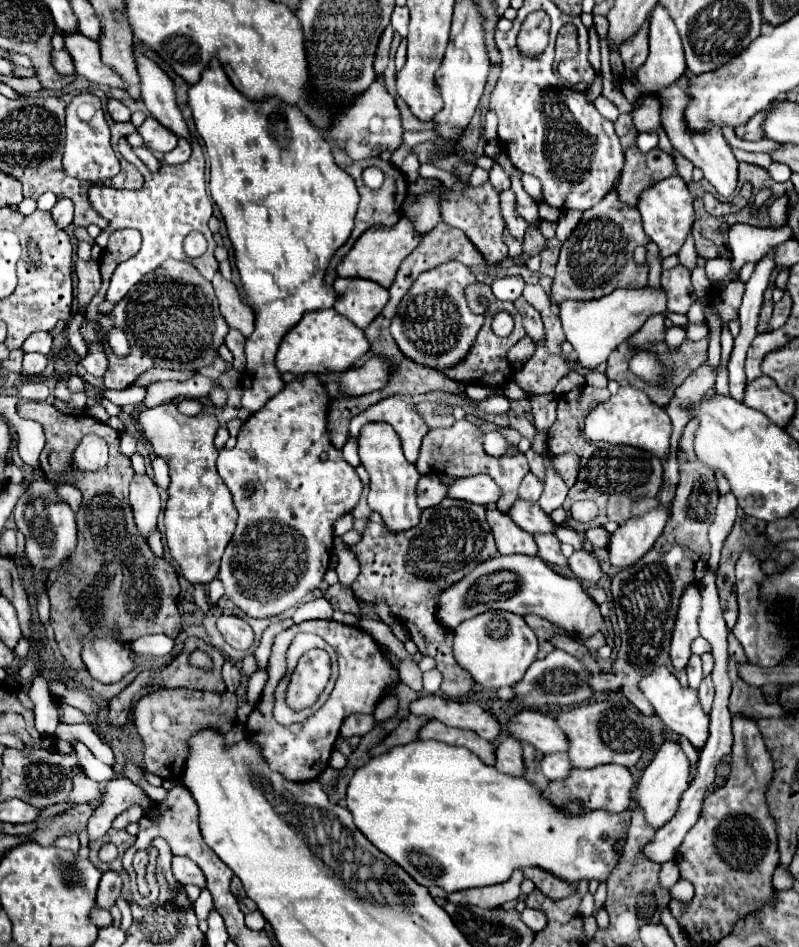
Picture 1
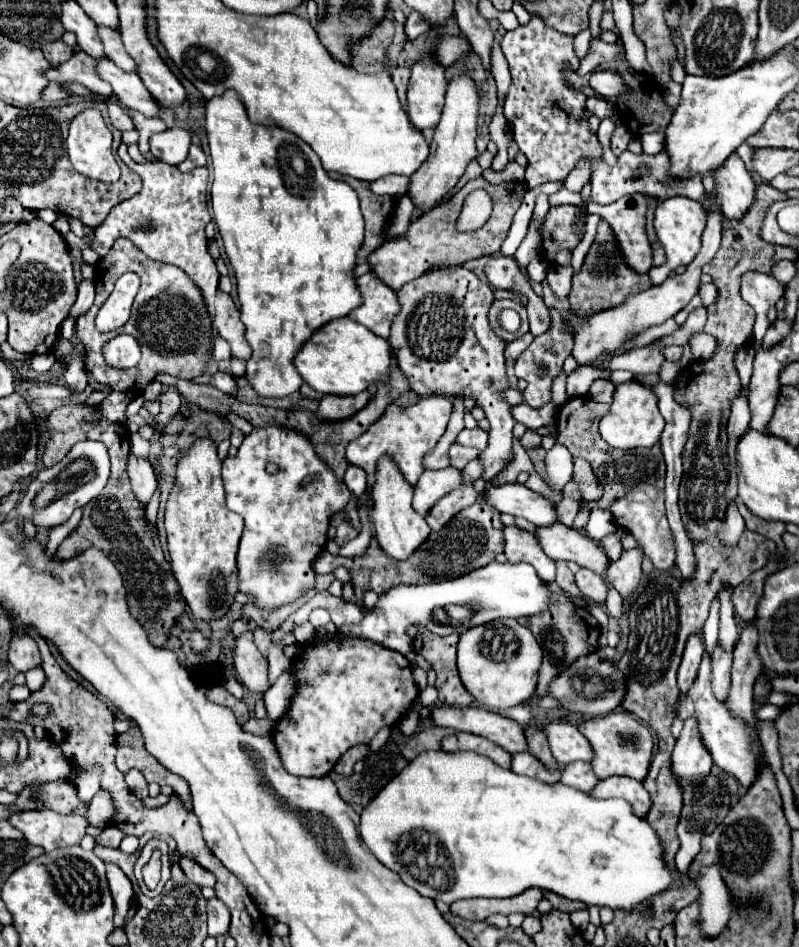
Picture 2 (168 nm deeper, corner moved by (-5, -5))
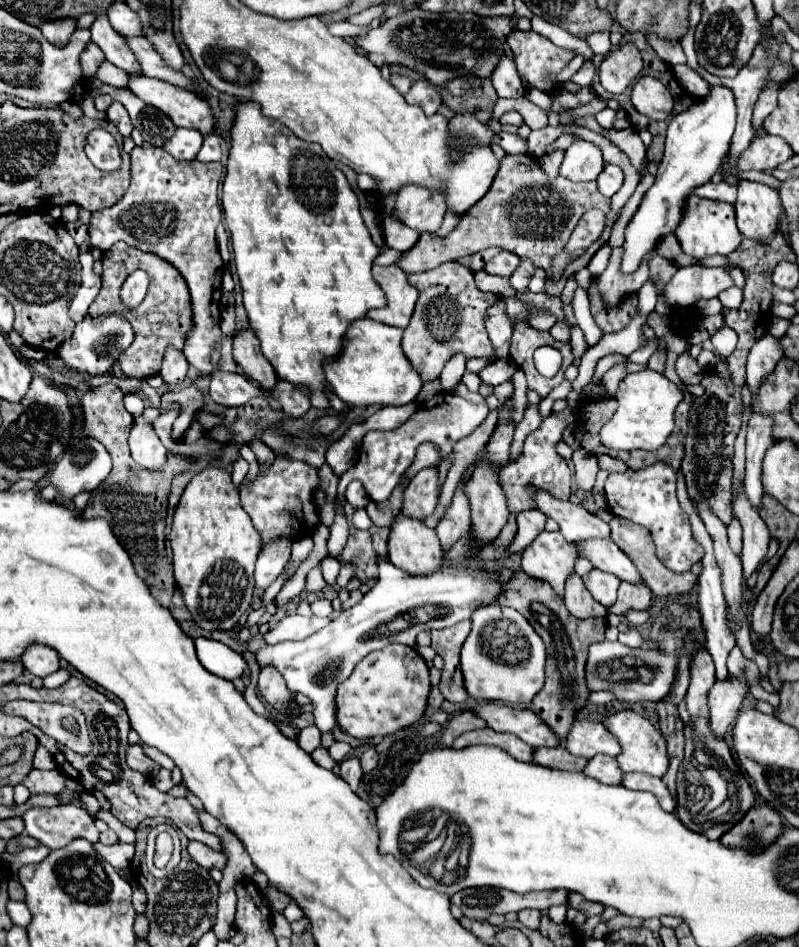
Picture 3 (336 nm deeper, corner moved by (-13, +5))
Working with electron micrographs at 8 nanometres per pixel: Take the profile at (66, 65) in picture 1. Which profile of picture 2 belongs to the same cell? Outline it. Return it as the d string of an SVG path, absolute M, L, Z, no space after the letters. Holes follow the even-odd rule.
M57 39L57 41L53 41L53 43L47 43L47 45L43 45L43 55L45 55L45 59L49 61L49 63L53 63L55 67L57 65L61 65L63 61L67 61L67 59L71 59L71 55L73 55L73 49L71 47L67 47L61 39Z

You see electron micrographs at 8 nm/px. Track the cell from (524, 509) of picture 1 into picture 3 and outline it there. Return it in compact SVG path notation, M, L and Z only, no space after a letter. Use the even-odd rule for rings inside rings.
M611 537L585 539L585 541L579 541L575 547L581 557L593 563L593 567L613 573L621 581L641 581L641 575L633 567L631 559L613 543Z

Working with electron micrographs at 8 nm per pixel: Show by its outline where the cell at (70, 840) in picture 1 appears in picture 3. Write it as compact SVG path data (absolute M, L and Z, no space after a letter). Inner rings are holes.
M63 803L55 807L33 807L23 815L25 831L49 849L59 849L77 837L99 841L99 831L87 809Z

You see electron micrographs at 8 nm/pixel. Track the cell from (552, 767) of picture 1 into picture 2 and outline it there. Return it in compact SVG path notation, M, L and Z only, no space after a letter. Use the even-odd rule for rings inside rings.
M575 761L575 763L569 763L561 775L561 783L563 785L569 785L569 787L575 787L575 789L581 789L585 793L591 793L593 791L593 785L597 785L597 775L593 773L591 769L591 763L585 763L585 761Z

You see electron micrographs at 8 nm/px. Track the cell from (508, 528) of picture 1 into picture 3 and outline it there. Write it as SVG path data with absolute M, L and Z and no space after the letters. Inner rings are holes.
M543 531L531 545L521 553L521 569L533 577L553 585L559 595L563 595L565 579L573 573L577 559L577 549L565 541L565 537L555 531Z

